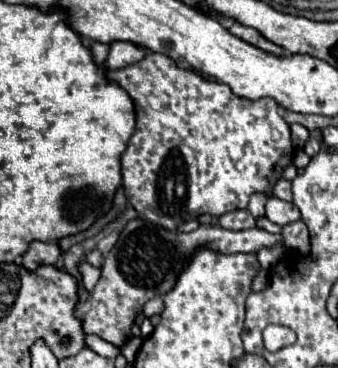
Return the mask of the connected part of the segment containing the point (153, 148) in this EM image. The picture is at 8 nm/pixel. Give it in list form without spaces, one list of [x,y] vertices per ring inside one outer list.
[[[147,52],[143,60],[121,70],[107,70],[105,76],[121,86],[135,106],[137,128],[121,154],[123,190],[129,204],[153,224],[177,230],[201,214],[223,216],[231,210],[247,208],[251,194],[263,192],[271,196],[281,172],[293,162],[295,150],[291,146],[289,124],[279,116],[279,106],[271,98],[237,98],[229,86],[177,68],[169,56],[155,52]]]

